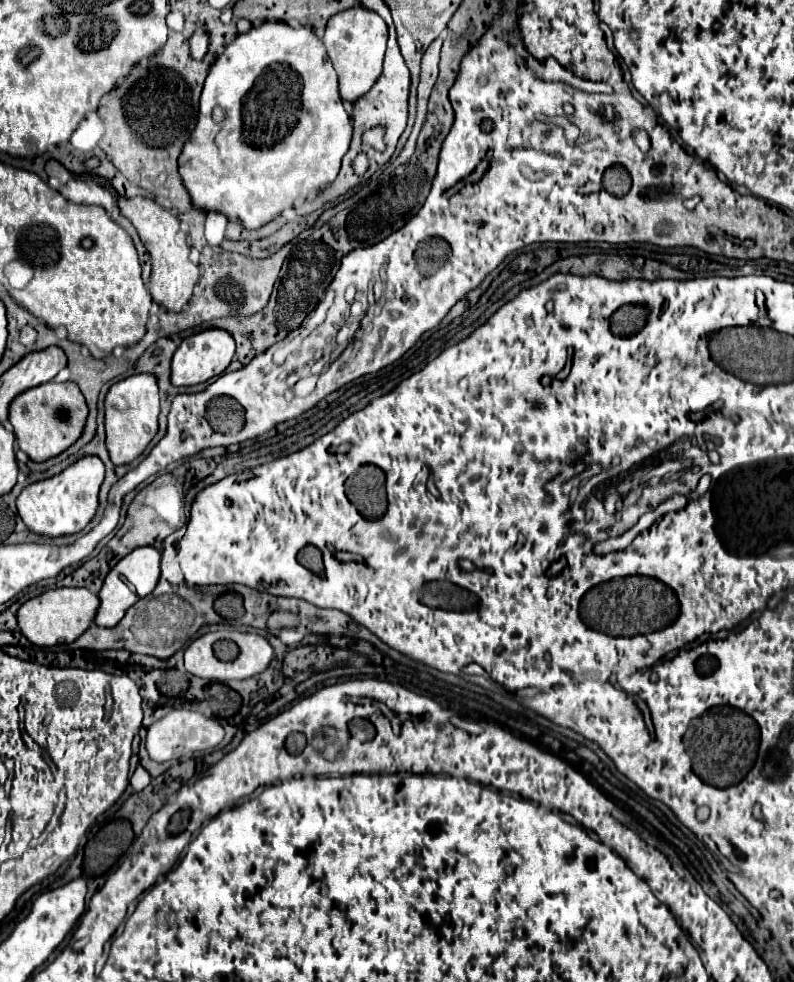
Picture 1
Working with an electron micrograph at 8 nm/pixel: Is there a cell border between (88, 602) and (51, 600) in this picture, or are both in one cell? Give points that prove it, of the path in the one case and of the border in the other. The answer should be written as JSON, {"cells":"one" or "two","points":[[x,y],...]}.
{"cells":"one","points":[[70,613]]}

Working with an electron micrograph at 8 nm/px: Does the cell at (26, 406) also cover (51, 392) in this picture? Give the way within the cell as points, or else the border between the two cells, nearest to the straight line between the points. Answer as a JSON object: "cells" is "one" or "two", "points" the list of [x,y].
{"cells":"one","points":[[46,411]]}

